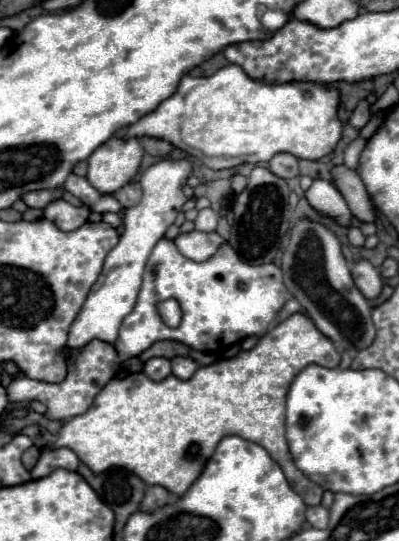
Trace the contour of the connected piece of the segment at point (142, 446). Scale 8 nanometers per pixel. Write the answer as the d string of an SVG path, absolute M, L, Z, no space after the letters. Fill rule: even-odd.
M294 313L272 331L268 331L254 349L242 351L232 359L220 359L212 365L198 367L192 379L176 379L168 375L168 379L152 381L144 373L132 373L124 379L112 379L94 399L92 407L66 421L58 433L58 441L54 447L72 449L84 465L88 465L94 473L102 473L110 467L122 467L136 473L148 485L162 485L174 495L184 495L186 489L194 483L194 479L204 469L218 441L226 435L240 435L242 439L254 441L262 445L272 459L282 467L286 479L294 487L296 493L304 499L306 505L320 505L324 489L318 483L312 483L302 471L296 469L292 455L286 443L284 429L284 413L286 413L286 393L292 379L306 365L322 365L322 367L338 367L340 351L338 347L318 331L318 327L304 313Z

